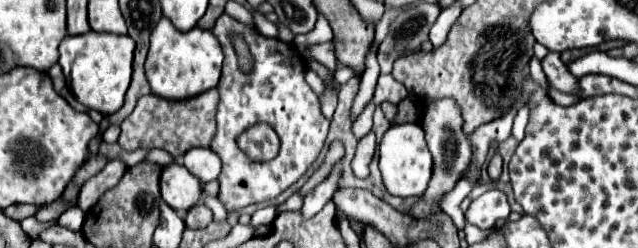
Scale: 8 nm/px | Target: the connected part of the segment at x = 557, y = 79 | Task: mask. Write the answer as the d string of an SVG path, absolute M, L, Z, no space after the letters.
M549 51L547 57L541 61L541 65L543 65L543 71L553 87L557 87L559 91L569 93L569 95L577 93L577 79L567 71L559 53Z

